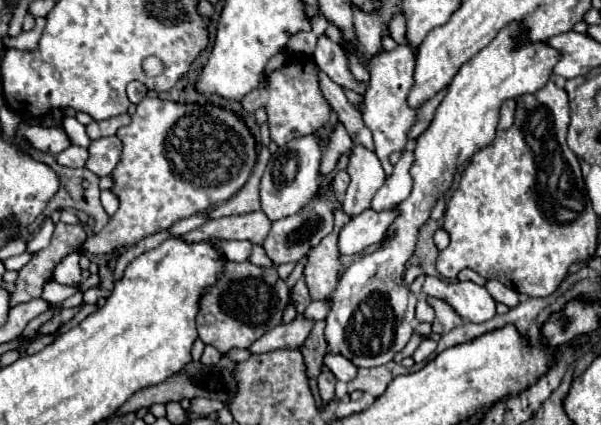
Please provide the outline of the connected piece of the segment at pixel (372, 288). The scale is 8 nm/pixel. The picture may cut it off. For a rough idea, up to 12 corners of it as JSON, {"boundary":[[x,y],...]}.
{"boundary":[[513,21],[459,69],[417,137],[383,249],[341,275],[329,351],[389,363],[413,335],[403,287],[419,227],[501,105],[561,57]]}

